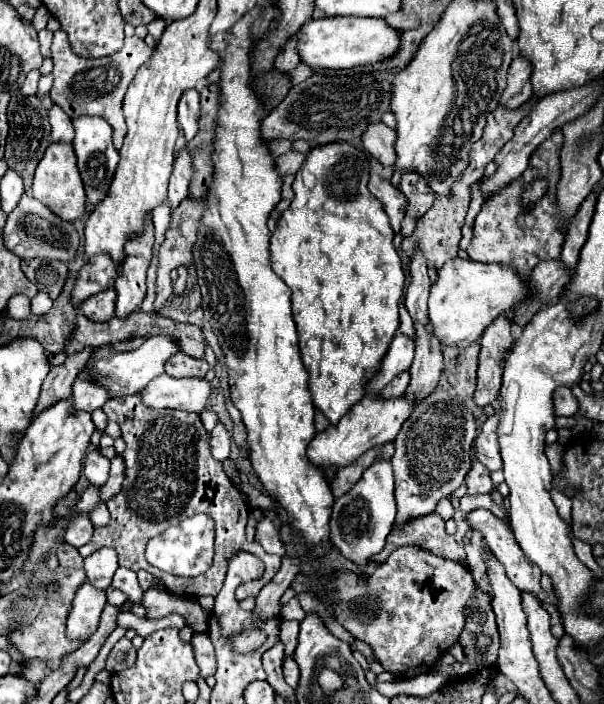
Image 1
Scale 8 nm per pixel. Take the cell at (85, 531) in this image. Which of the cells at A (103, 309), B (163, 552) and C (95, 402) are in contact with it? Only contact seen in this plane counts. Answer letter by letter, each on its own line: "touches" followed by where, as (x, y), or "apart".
A: apart
B: apart
C: apart

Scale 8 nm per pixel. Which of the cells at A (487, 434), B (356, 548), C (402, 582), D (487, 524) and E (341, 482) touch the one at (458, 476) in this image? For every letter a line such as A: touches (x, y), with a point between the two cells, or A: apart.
A: touches (472, 442)
B: touches (393, 493)
C: apart
D: apart
E: touches (393, 451)

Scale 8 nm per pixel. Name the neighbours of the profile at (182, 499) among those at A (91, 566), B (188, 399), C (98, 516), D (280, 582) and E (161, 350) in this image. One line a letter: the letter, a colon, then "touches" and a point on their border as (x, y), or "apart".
A: touches (104, 547)
B: touches (165, 408)
C: touches (109, 517)
D: touches (271, 579)
E: touches (123, 396)

